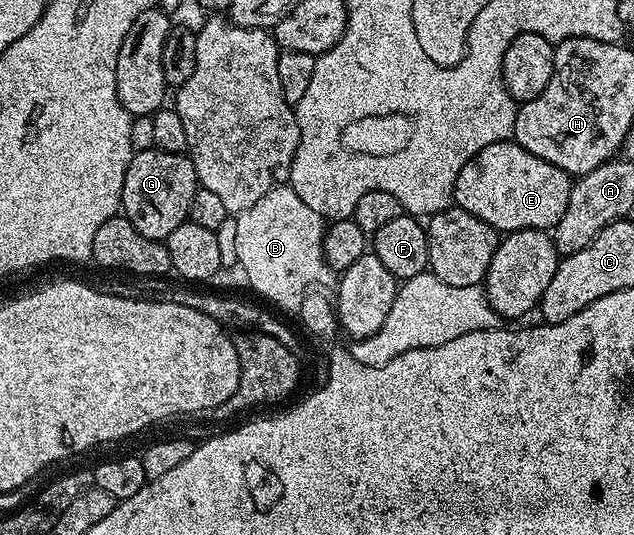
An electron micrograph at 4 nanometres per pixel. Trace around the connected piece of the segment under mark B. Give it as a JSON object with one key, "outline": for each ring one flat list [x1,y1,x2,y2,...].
{"outline":[[283,184,267,191,263,199,255,202,255,207,236,214,236,219,237,265,245,272,250,287,259,296,266,297,270,306,296,310,316,286,313,284,327,274,323,255,325,218,311,211,288,184]]}

